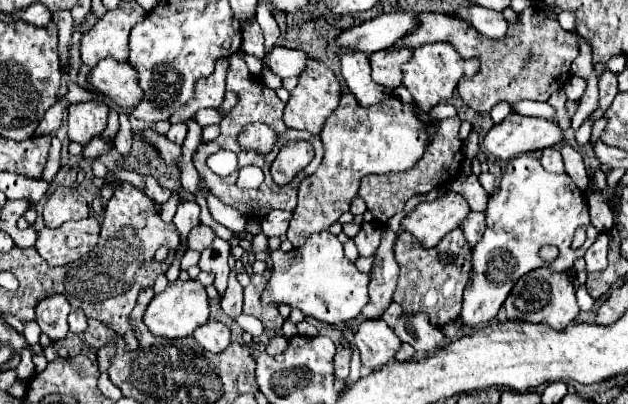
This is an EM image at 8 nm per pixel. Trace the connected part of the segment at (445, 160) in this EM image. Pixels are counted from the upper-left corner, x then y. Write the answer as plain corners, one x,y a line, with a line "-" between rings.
450,117
436,123
436,131
422,155
422,159
408,171
402,173
388,173
388,175
366,175
360,185
360,197
366,201
368,209
374,213
374,221
378,225
384,225
392,215
400,213
406,205
406,201
416,193
430,193
432,189
446,185
450,179
454,179
460,171
460,165
464,161
462,153
462,141
458,137
460,119

